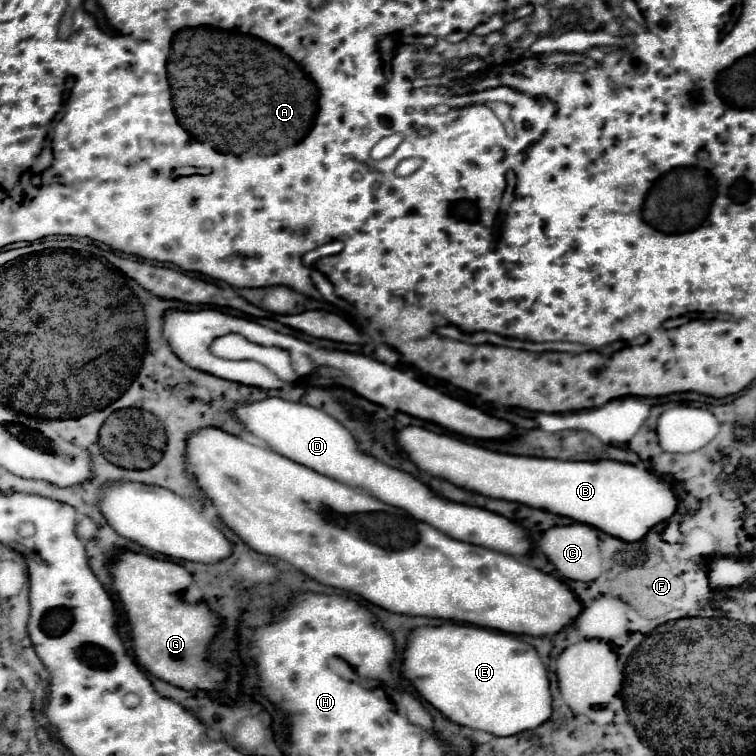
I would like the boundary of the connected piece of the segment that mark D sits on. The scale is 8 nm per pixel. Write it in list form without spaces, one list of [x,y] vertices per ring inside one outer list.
[[[268,397],[252,405],[236,407],[236,417],[246,427],[246,431],[264,439],[272,451],[320,475],[346,483],[350,487],[364,487],[376,499],[388,505],[396,505],[398,509],[404,509],[408,515],[440,529],[442,533],[448,533],[450,537],[456,537],[460,541],[468,541],[474,545],[482,545],[488,549],[496,549],[508,555],[518,555],[518,557],[524,557],[532,547],[526,531],[518,523],[480,507],[468,507],[468,505],[444,501],[438,495],[434,495],[430,487],[422,483],[420,479],[400,469],[388,467],[370,455],[360,453],[354,435],[322,409],[316,409],[304,403],[292,403],[278,397]]]

